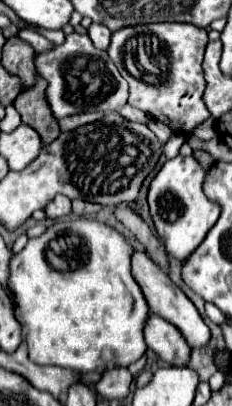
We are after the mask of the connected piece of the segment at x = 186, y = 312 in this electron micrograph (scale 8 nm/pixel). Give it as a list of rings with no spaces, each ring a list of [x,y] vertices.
[[[142,251],[132,253],[132,275],[134,275],[136,283],[140,285],[150,309],[154,313],[158,313],[160,317],[164,317],[166,321],[174,323],[180,329],[180,333],[184,335],[184,339],[188,341],[190,347],[204,347],[208,343],[210,329],[202,321],[202,317],[200,317],[198,309],[194,307],[194,303],[184,295],[184,291],[164,271],[160,271],[160,267],[146,253],[142,253]]]

